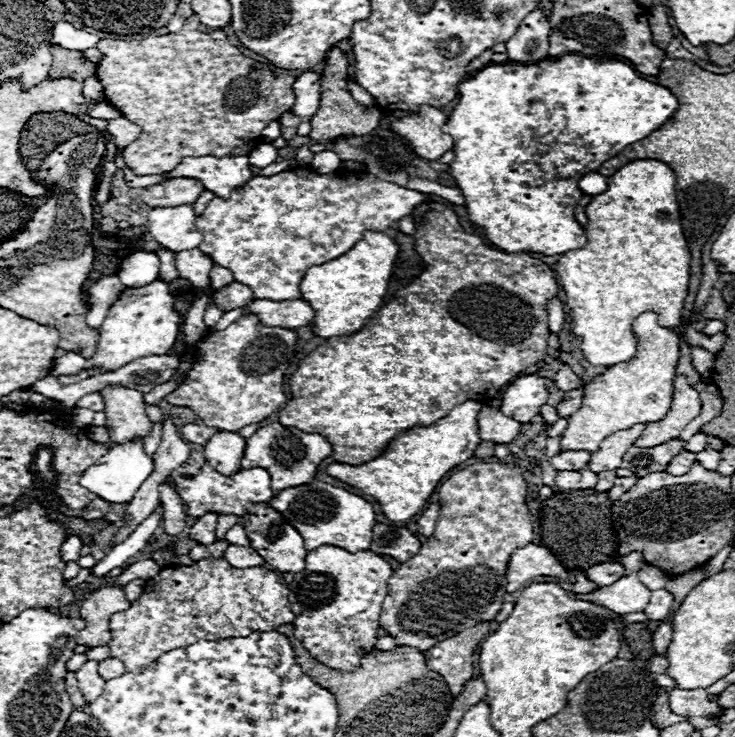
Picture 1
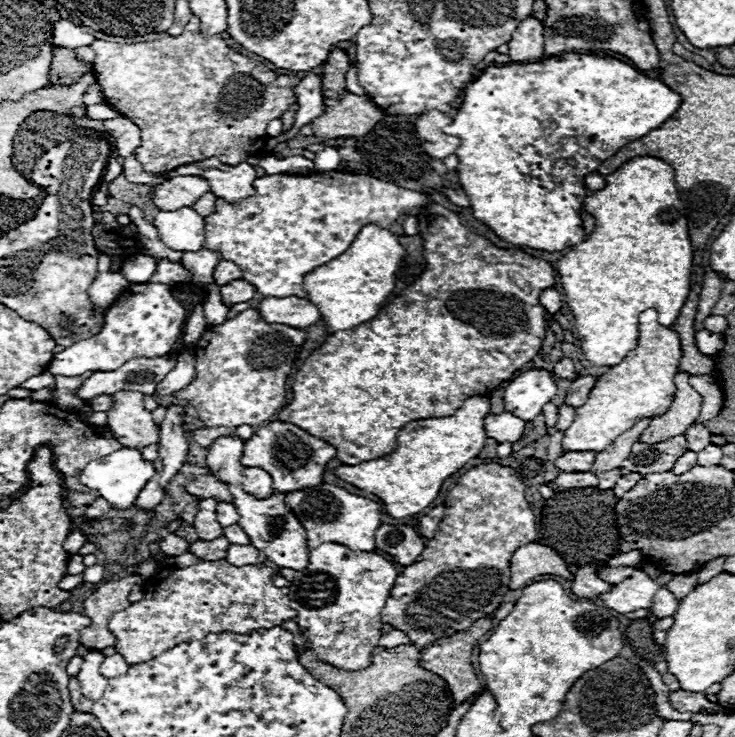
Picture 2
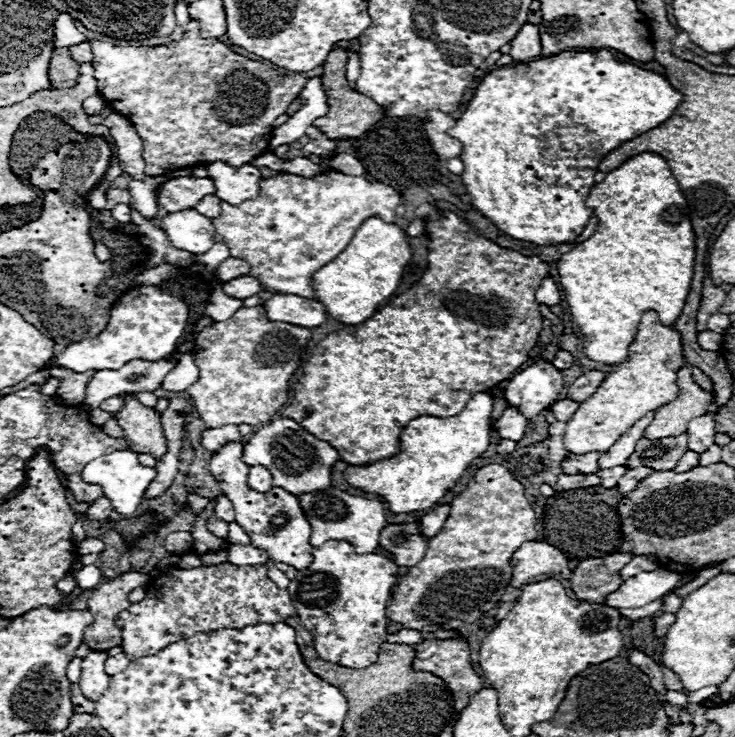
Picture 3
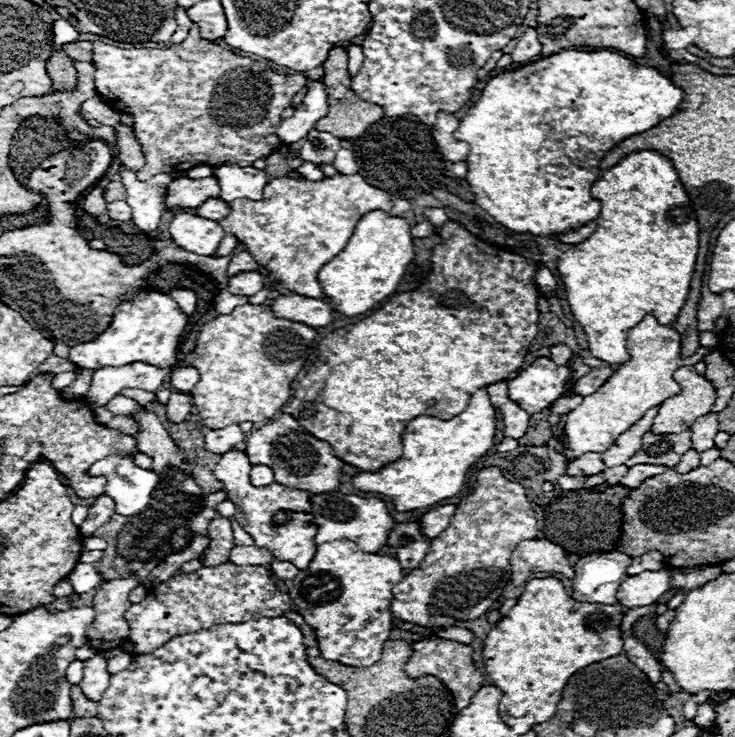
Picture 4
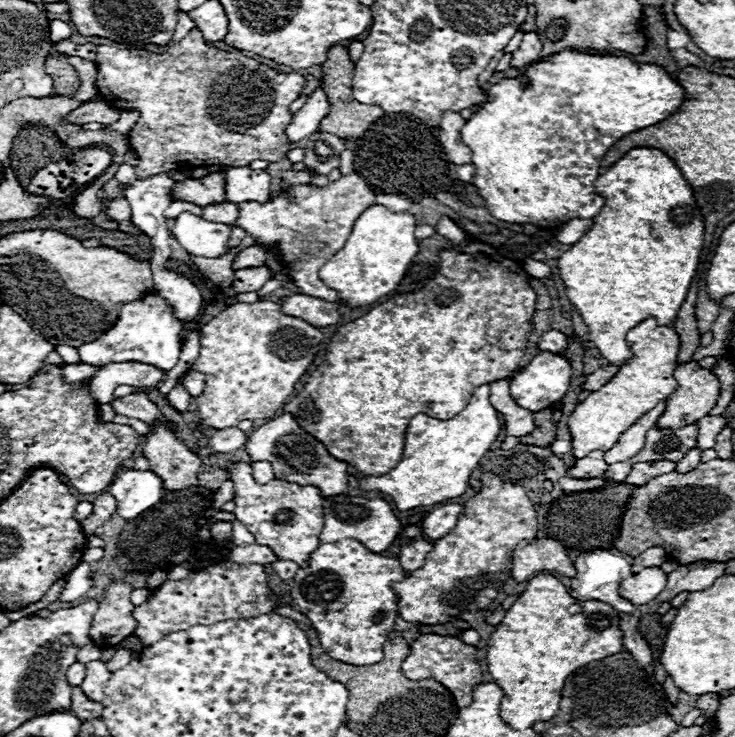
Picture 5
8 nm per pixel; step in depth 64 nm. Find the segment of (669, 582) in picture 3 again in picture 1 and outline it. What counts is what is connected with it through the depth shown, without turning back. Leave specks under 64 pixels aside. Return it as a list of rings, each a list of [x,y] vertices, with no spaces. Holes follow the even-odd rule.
[[[630,574],[630,576],[622,576],[612,586],[602,586],[596,592],[582,596],[572,594],[572,598],[594,602],[616,614],[630,614],[630,612],[644,612],[644,608],[650,602],[650,594],[652,592],[638,580],[638,576]]]

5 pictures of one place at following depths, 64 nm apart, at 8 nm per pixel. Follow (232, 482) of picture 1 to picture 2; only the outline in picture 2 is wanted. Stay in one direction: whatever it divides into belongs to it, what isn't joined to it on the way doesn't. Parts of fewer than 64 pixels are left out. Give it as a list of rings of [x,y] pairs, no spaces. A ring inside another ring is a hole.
[[[258,466],[244,470],[244,484],[242,486],[244,486],[244,492],[248,492],[252,496],[260,496],[260,498],[268,498],[274,492],[272,490],[272,476]],[[212,472],[210,474],[204,474],[200,478],[196,478],[194,482],[186,484],[184,486],[188,494],[192,494],[196,500],[206,500],[206,498],[214,498],[214,500],[224,500],[224,502],[230,502],[234,504],[234,496],[230,494],[228,486],[216,478]]]

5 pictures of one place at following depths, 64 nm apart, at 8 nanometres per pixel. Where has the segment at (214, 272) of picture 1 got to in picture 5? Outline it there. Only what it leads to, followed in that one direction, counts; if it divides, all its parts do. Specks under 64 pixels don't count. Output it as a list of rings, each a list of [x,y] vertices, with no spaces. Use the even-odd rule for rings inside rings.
[[[250,246],[250,248],[242,250],[242,252],[234,258],[232,270],[236,272],[236,270],[242,270],[242,268],[258,268],[258,266],[262,266],[262,264],[266,262],[266,256],[268,256],[268,254],[266,254],[262,248]]]

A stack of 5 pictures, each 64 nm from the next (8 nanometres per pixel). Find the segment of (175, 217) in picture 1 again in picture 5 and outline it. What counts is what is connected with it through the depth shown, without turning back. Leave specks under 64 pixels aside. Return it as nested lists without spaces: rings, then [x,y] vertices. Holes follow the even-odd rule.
[[[182,212],[174,220],[174,228],[170,232],[188,254],[216,258],[228,252],[226,242],[230,230],[232,228],[228,228],[226,224],[208,222],[200,216],[194,216],[192,212]]]

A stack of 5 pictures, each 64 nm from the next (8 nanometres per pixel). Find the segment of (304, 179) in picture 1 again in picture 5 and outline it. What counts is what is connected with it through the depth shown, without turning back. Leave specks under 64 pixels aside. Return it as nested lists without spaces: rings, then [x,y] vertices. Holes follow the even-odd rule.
[[[354,172],[350,176],[342,176],[340,180],[330,182],[324,188],[314,184],[298,184],[288,188],[286,192],[278,190],[264,204],[238,204],[238,218],[234,228],[246,230],[246,234],[254,236],[256,244],[266,250],[274,246],[278,250],[282,268],[302,294],[328,302],[338,302],[336,292],[318,278],[318,272],[324,262],[334,256],[340,246],[344,246],[356,218],[372,204],[376,204],[376,192],[368,188],[364,178]]]

